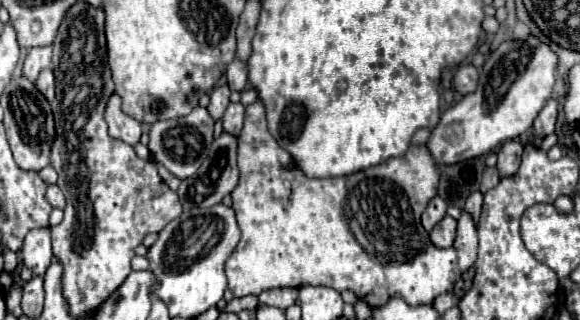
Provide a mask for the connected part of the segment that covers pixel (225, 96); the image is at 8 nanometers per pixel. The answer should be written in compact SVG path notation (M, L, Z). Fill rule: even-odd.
M225 83L225 85L219 85L219 87L215 87L213 91L211 91L211 103L209 103L209 113L211 113L211 117L217 121L217 119L221 119L223 117L223 113L225 113L225 109L227 109L227 105L229 105L229 95L231 95L231 89L229 89L229 85Z

